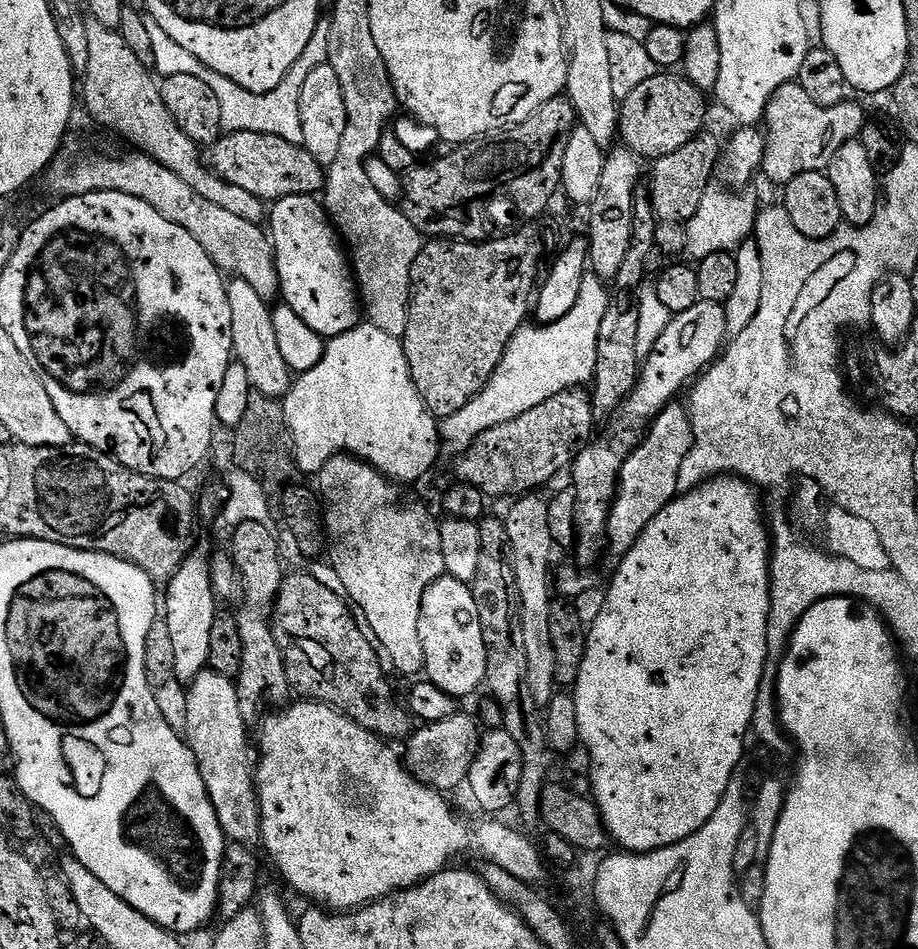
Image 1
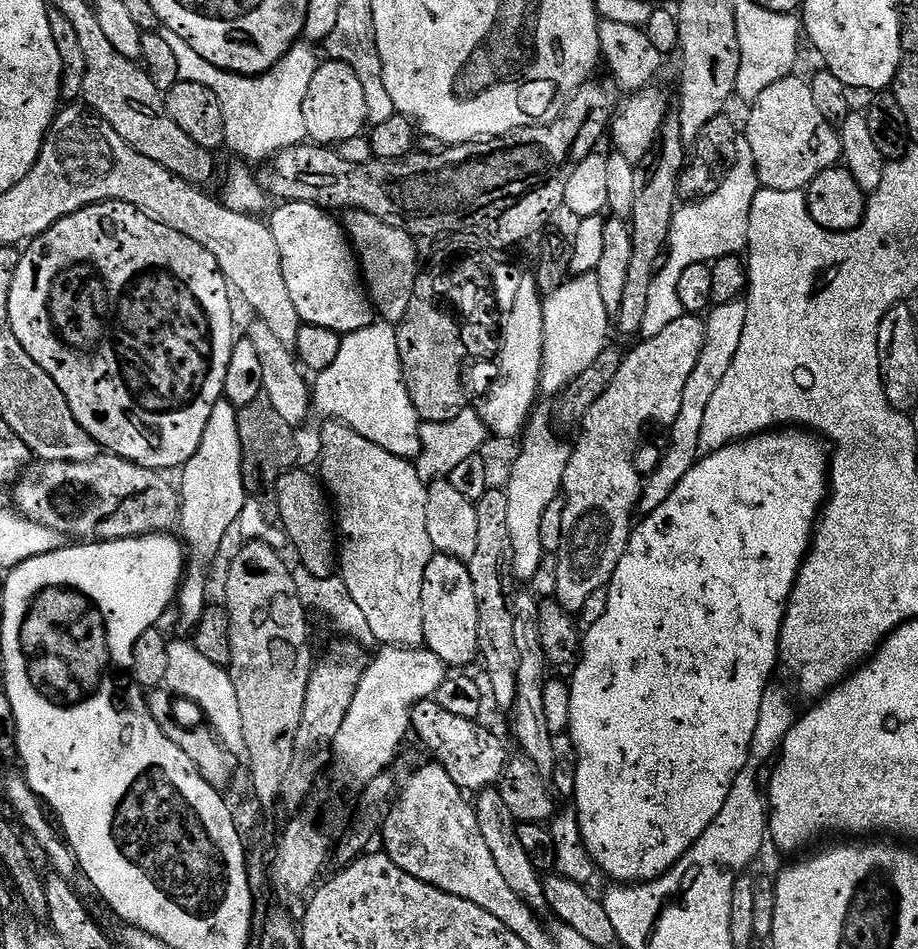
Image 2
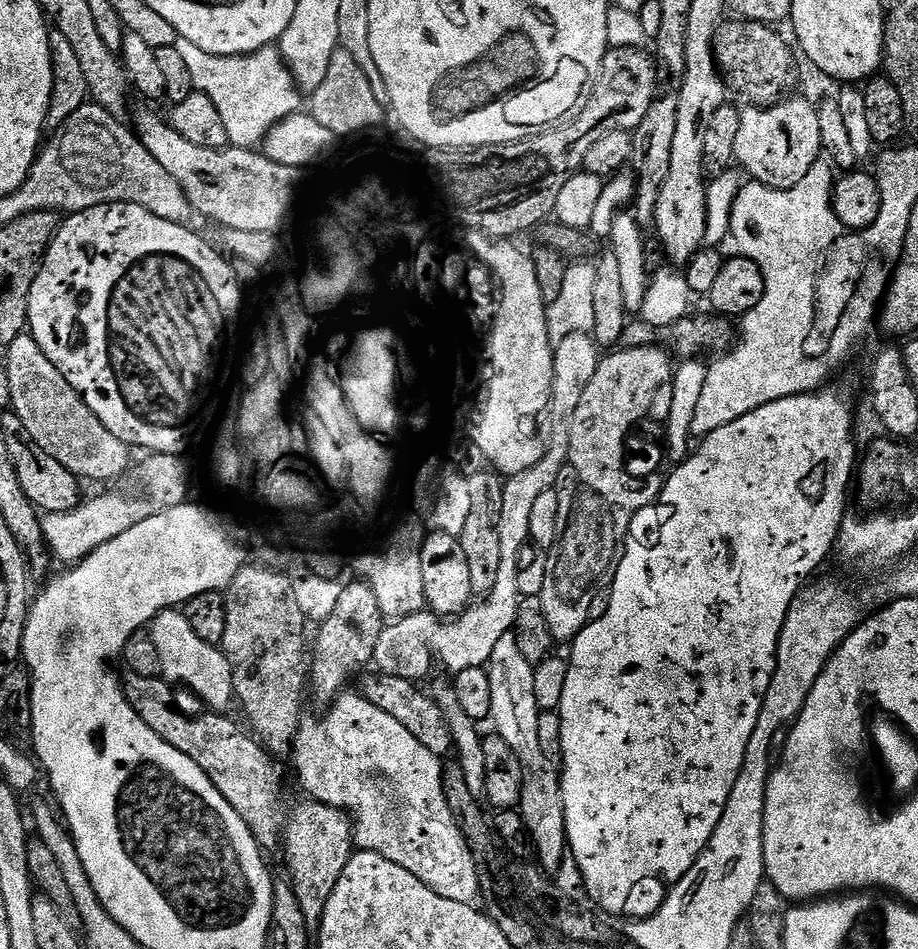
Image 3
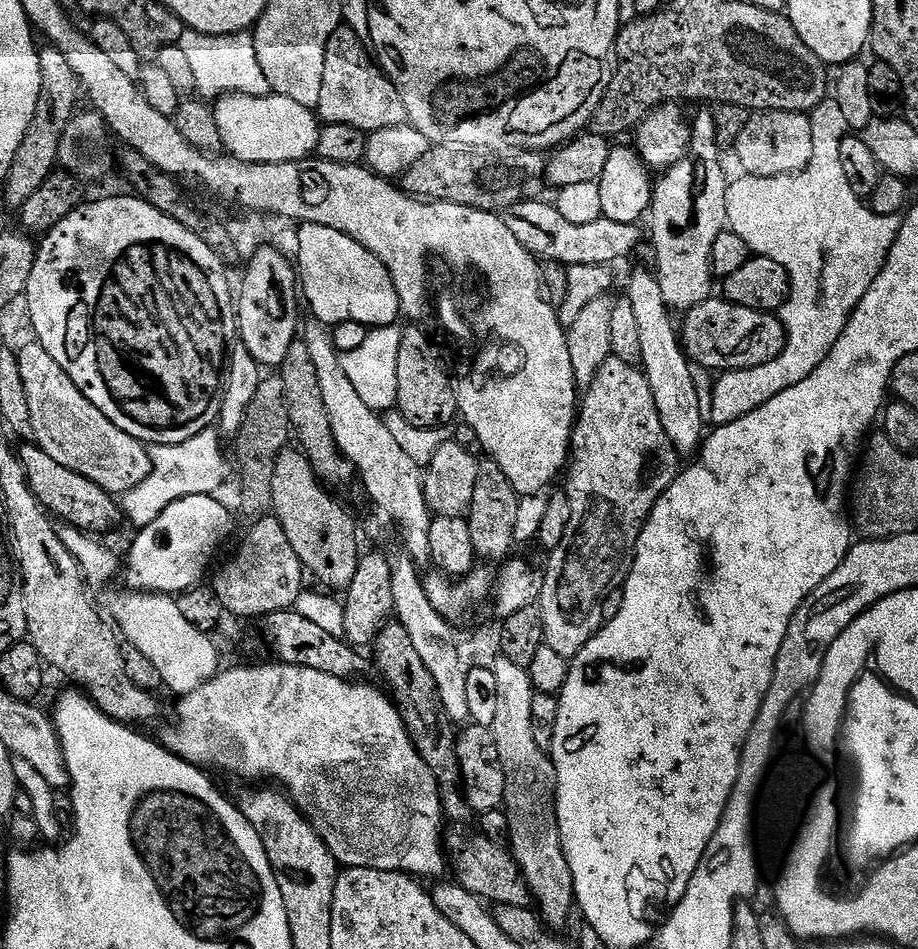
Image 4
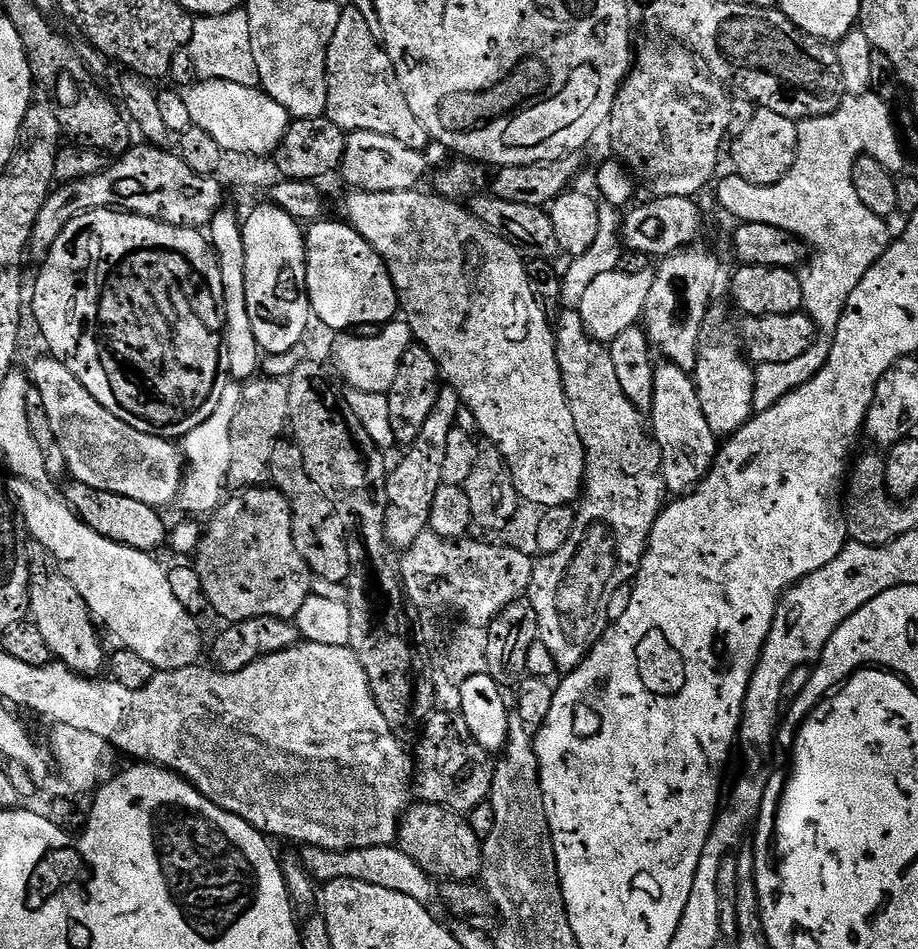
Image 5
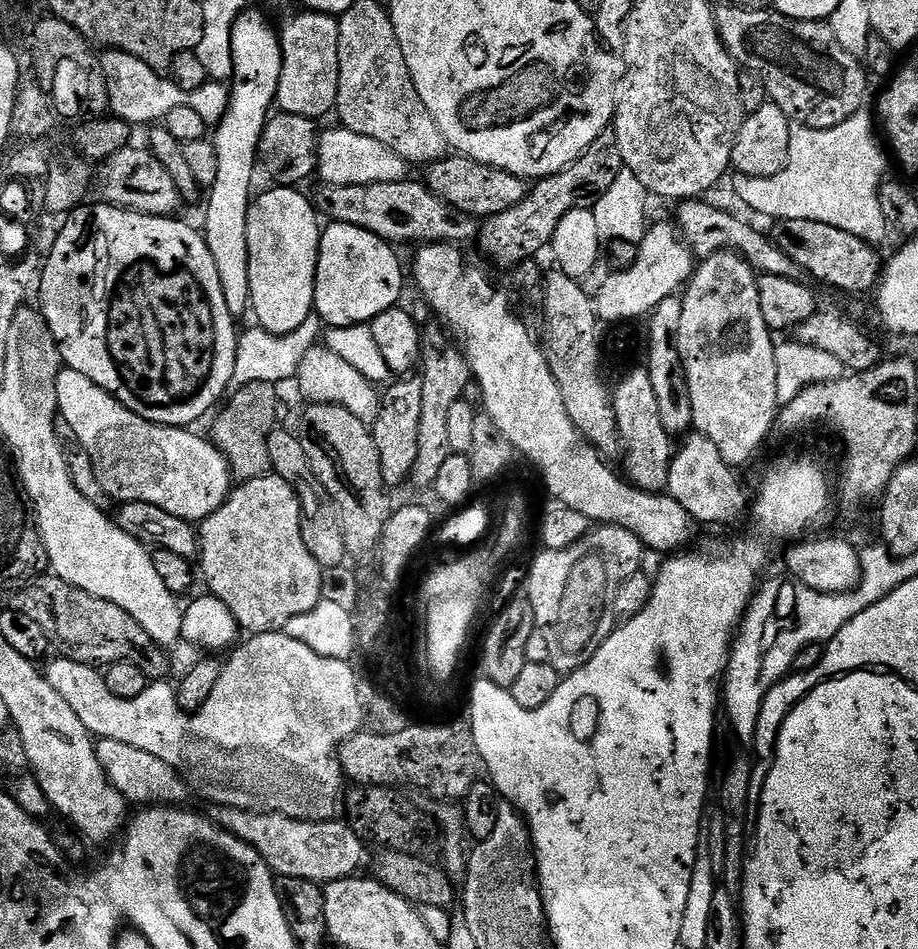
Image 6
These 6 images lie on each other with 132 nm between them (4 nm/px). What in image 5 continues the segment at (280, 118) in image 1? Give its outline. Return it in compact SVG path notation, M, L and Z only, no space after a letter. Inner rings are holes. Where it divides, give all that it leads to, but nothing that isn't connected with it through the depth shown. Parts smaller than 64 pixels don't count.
M247 11L196 16L194 34L186 50L194 58L194 70L198 70L200 80L238 82L238 86L247 88L257 87L260 83L258 66L254 66L254 50L250 50L250 18Z

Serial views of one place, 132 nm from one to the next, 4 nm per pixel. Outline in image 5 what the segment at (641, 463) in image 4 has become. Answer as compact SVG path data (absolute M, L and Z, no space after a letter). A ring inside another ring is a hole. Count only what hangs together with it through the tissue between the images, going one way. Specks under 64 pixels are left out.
M564 310L561 313L560 321L555 321L554 324L556 353L558 354L558 366L562 374L566 398L570 402L570 410L574 414L578 438L582 438L582 446L584 447L584 487L582 489L582 499L578 504L574 534L570 534L570 542L566 542L566 546L562 546L562 550L547 553L541 559L544 561L541 562L540 560L535 565L530 589L530 599L534 610L538 610L539 639L546 646L546 650L550 650L557 669L561 673L567 674L575 670L590 655L592 647L603 638L604 631L610 626L608 611L610 610L610 598L614 594L614 590L618 590L618 586L635 581L636 574L640 571L640 563L644 557L644 552L648 549L648 539L652 533L654 522L659 518L662 509L665 507L666 499L664 500L664 496L666 497L666 489L664 487L664 475L662 474L662 454L660 453L660 448L655 442L649 425L646 423L645 413L641 409L636 408L634 402L630 402L630 398L626 398L626 394L622 394L622 385L618 383L618 373L614 371L614 361L610 358L607 347L601 344L599 340L593 340L589 336L588 327L582 322L579 311Z

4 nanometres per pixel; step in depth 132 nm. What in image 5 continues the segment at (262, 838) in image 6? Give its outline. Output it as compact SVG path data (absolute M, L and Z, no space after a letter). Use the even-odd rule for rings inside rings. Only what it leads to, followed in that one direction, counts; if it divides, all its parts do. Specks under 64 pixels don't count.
M387 844L386 846L370 846L339 852L329 848L308 846L303 849L302 859L313 880L327 882L329 880L361 880L370 882L370 886L382 886L386 890L398 890L398 894L406 894L406 898L414 898L414 902L422 902L433 916L440 918L446 909L441 903L440 889L437 881L410 858L404 849Z

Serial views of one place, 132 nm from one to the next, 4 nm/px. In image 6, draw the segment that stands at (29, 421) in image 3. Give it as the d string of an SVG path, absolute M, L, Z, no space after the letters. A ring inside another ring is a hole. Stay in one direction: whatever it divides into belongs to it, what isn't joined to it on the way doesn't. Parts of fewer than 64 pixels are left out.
M61 367L56 385L59 415L63 423L74 430L78 442L90 454L94 474L98 476L98 482L102 482L102 490L106 490L113 501L150 502L150 506L158 506L158 510L166 510L166 514L174 514L174 518L193 522L205 520L228 501L228 493L234 487L232 469L228 467L228 459L217 450L211 439L204 437L203 440L187 427L171 428L134 414L109 392L102 390L102 386L90 382L86 374L78 374L78 370L73 368Z

